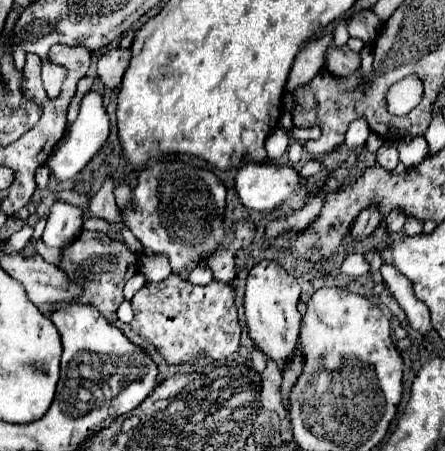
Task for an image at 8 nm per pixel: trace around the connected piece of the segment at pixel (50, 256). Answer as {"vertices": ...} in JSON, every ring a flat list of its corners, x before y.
{"vertices":[[39,238,37,240,37,244,35,244,35,252,39,252,47,262,51,262,51,264,59,264,59,256,61,256,61,250,59,248,49,248,49,246,45,246,43,244,43,240]]}

